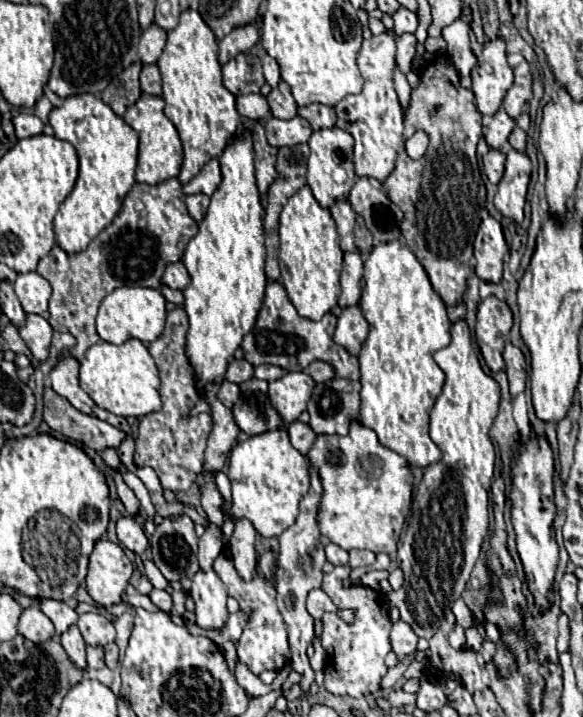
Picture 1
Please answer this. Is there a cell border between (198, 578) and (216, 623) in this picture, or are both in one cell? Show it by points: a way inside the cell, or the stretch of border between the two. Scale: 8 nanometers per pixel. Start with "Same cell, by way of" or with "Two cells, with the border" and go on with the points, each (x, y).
Same cell, by way of (216, 612)

